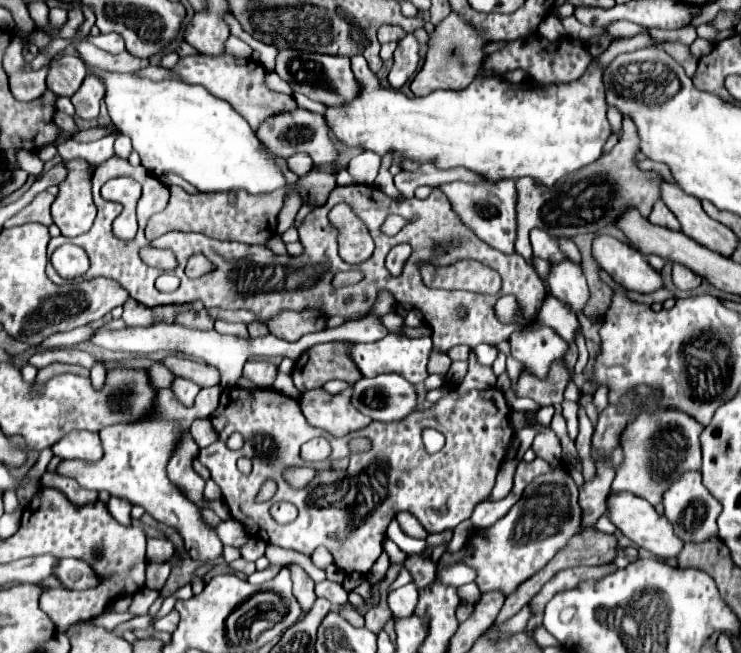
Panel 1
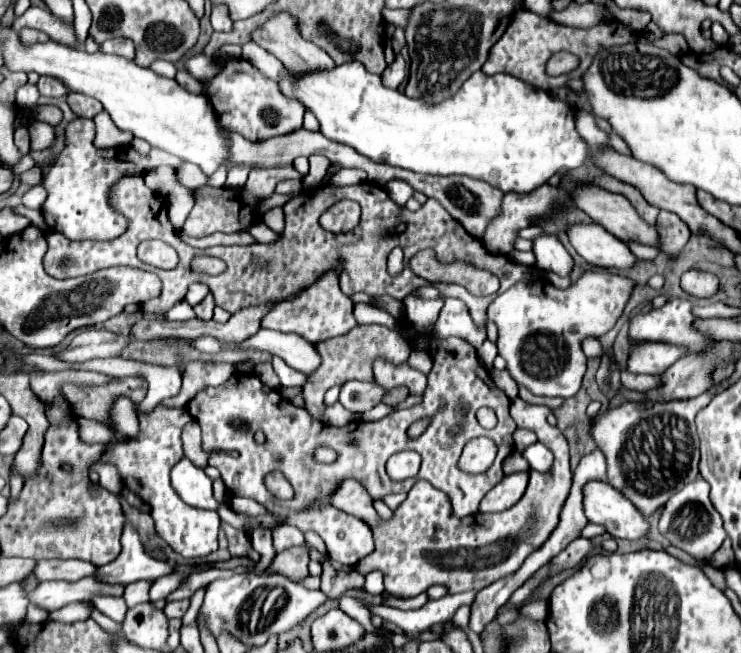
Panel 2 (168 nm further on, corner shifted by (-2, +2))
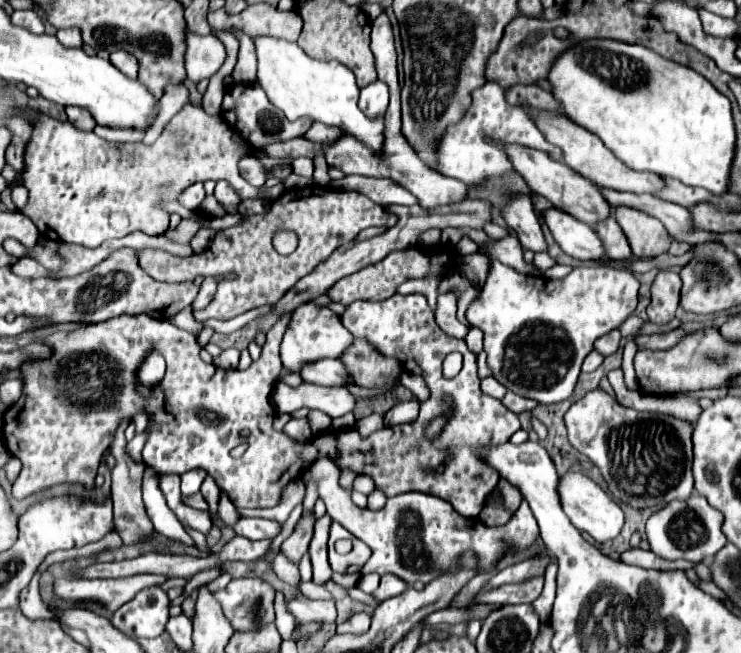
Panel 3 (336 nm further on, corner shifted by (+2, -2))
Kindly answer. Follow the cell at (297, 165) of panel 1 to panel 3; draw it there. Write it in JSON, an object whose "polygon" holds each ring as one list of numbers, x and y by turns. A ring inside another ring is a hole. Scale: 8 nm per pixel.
{"polygon":[[298,157,298,159,294,159,292,169,298,175,302,175,302,177,312,177,312,173,314,173,314,165,312,165,312,159,310,157]]}

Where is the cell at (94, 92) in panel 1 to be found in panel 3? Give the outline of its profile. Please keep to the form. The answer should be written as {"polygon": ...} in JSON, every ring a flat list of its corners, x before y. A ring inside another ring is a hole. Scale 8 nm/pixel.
{"polygon":[[66,107,66,115,68,115,68,121,82,131,92,131,96,127,94,117,82,107]]}

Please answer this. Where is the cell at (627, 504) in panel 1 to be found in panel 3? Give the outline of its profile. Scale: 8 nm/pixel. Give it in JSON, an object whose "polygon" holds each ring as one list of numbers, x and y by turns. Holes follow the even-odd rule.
{"polygon":[[570,471,560,477,560,505,566,513,566,517,572,521,572,525,576,525,576,529,592,535,598,543,612,541,622,531,624,513,622,513,620,505,614,503,608,493,604,493,590,477,586,477,582,473]]}

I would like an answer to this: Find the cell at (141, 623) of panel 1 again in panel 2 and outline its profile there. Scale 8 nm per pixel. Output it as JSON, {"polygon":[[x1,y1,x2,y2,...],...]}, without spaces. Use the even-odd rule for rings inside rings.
{"polygon":[[184,599,184,601,174,601,174,603,168,603,164,607,164,613,168,618,182,618,182,615,186,613,186,609,190,607,190,599]]}

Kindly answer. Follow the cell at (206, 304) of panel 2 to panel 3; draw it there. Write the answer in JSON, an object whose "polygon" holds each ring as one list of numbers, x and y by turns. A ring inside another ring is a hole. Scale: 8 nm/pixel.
{"polygon":[[206,277,206,279,202,281,202,285,200,285,200,293,198,293,196,301,192,303,192,309,204,309,204,307,212,301,212,297,214,297,214,293,216,293,216,285,218,285,222,279,228,279,228,277]]}

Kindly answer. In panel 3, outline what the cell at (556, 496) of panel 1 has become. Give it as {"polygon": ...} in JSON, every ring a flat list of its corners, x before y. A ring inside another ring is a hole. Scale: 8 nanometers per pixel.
{"polygon":[[324,457,320,461,314,461,306,469,302,479,304,483,316,481,320,499,324,499,328,515,372,549,372,557,362,567,362,573,392,573,402,577,408,585,414,585,416,581,428,583,444,571,454,571,460,553,466,549,478,553,480,569,488,573,510,549,530,547,540,533,538,523,526,501,522,501,520,509,512,515,512,519,506,525,486,527,480,519,460,517,448,501,418,491,390,497,388,503,378,511,360,509,352,503,350,491,338,485,338,477,340,469,336,469,336,465,332,465,332,461,326,461]]}

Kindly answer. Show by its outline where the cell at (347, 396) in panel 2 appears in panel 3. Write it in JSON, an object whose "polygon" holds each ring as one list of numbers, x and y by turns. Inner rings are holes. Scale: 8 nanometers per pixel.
{"polygon":[[278,383,274,389,274,405,280,413,294,413,302,407,314,411,322,411,326,415,342,417,350,413,356,405,356,397,342,387,320,387,312,383,302,383,298,387,288,387,284,383]]}

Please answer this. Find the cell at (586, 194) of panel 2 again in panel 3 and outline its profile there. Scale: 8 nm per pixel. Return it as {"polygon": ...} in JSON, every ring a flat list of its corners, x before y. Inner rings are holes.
{"polygon":[[500,145,500,149,504,149,504,153,508,153,508,159,512,161,512,169,518,175,522,175,522,179,526,181,530,191,546,197,554,207,564,209,566,213,574,215,576,219,580,219,588,225,596,225,598,221,604,221,610,215,610,205,602,197,600,189,596,189,596,185,592,181,580,177,574,169,570,169,562,161,554,161,548,153,538,151,538,149,528,149,522,145]]}

